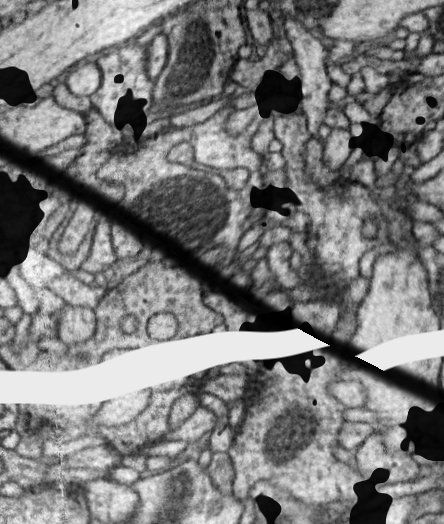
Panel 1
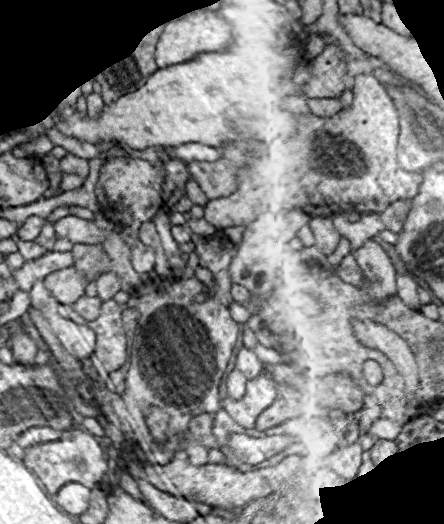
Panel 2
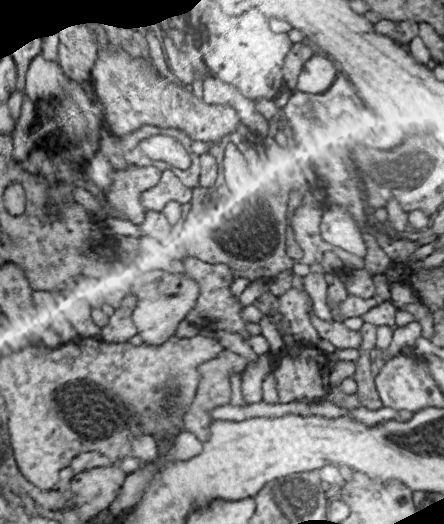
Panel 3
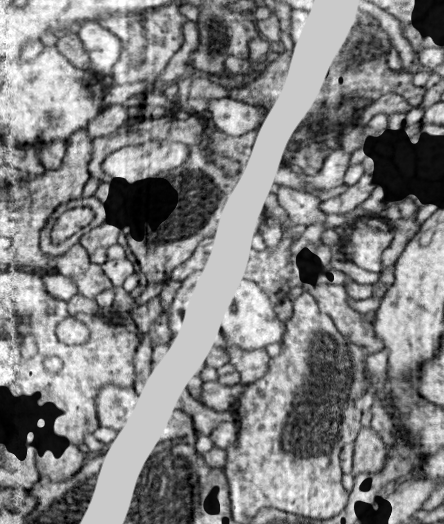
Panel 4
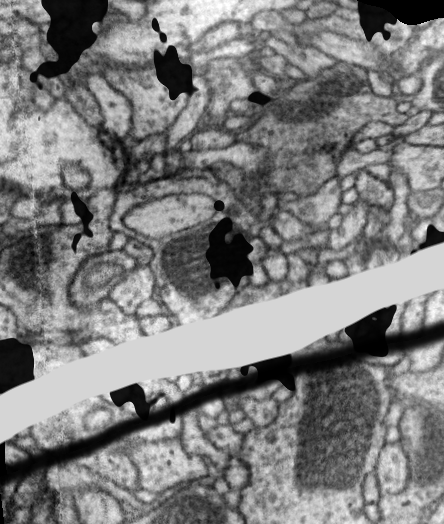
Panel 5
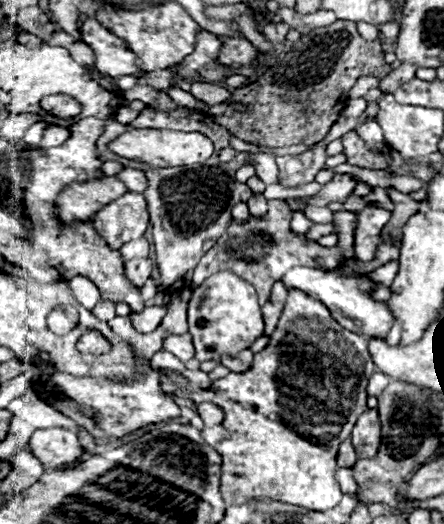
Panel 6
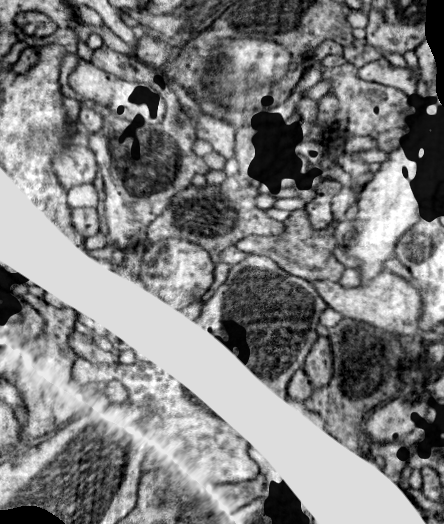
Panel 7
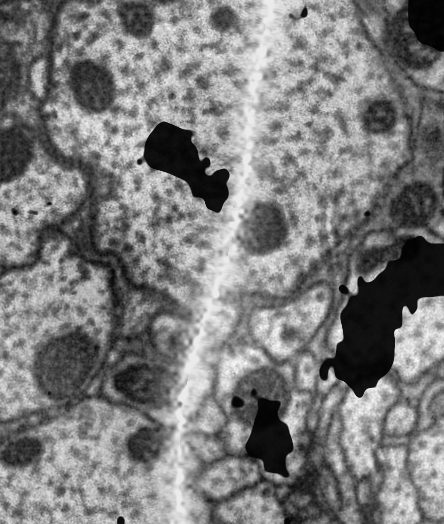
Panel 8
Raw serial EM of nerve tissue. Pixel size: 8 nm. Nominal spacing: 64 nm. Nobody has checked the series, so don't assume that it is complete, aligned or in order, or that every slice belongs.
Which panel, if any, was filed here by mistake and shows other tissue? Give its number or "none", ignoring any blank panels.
8

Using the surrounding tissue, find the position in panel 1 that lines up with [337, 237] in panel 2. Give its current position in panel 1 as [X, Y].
[220, 397]

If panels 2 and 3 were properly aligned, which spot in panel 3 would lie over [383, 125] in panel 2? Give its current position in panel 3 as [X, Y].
[25, 437]

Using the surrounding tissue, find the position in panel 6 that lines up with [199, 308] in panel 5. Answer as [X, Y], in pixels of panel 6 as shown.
[187, 251]

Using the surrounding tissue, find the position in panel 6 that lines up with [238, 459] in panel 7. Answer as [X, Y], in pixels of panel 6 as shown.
[324, 487]

